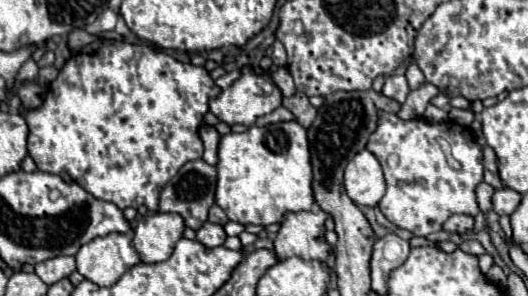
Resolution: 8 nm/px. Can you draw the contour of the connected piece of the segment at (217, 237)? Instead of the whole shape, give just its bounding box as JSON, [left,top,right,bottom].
[197,222,227,248]

